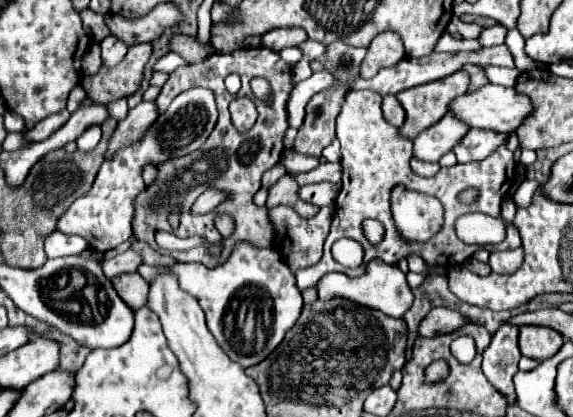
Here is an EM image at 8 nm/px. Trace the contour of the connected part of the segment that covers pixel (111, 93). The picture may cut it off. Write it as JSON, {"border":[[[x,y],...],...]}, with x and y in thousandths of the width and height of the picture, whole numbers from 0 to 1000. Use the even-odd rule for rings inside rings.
{"border":[[[246,103],[225,113],[218,141],[208,151],[208,165],[176,161],[169,180],[145,185],[145,213],[152,218],[155,237],[166,247],[194,247],[201,237],[229,228],[243,199],[253,151],[260,146],[264,108]]]}

